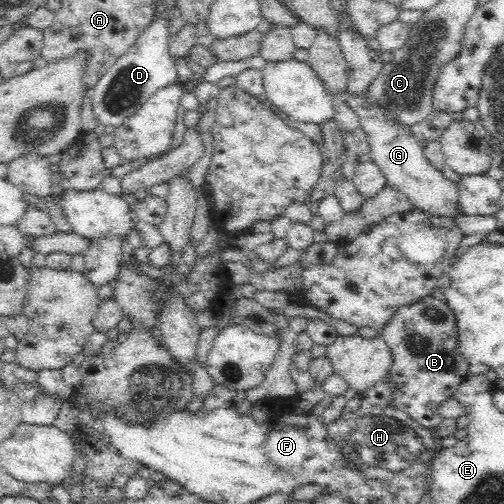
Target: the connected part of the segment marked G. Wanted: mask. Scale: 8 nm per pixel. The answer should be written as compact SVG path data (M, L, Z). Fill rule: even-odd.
M366 92L359 95L342 94L348 106L360 119L360 127L368 133L370 141L370 160L376 163L386 179L386 183L403 192L415 210L424 211L432 217L444 217L455 220L463 214L459 205L459 194L456 183L446 178L442 171L434 168L424 156L419 141L411 134L410 128L392 124L385 118L384 111L378 107L366 107Z

